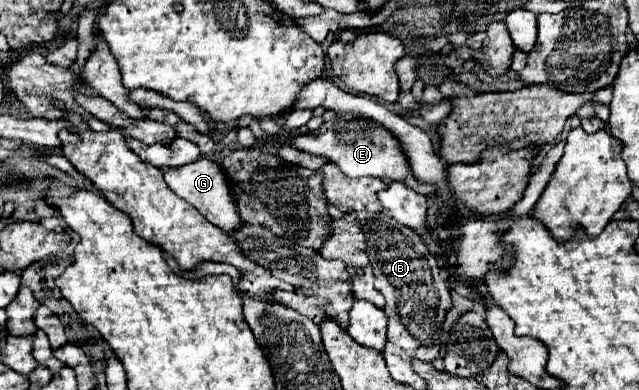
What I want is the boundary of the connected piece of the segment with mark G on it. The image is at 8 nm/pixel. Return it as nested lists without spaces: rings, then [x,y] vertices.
[[[202,157],[194,163],[188,163],[188,165],[182,165],[182,167],[168,167],[164,169],[164,177],[166,177],[166,183],[168,187],[182,199],[186,199],[190,205],[194,205],[206,219],[210,219],[212,225],[224,229],[226,233],[230,231],[238,231],[242,227],[242,217],[238,213],[238,207],[236,207],[236,201],[234,201],[234,195],[230,191],[230,185],[226,181],[226,175],[224,171],[220,169],[218,163]]]

